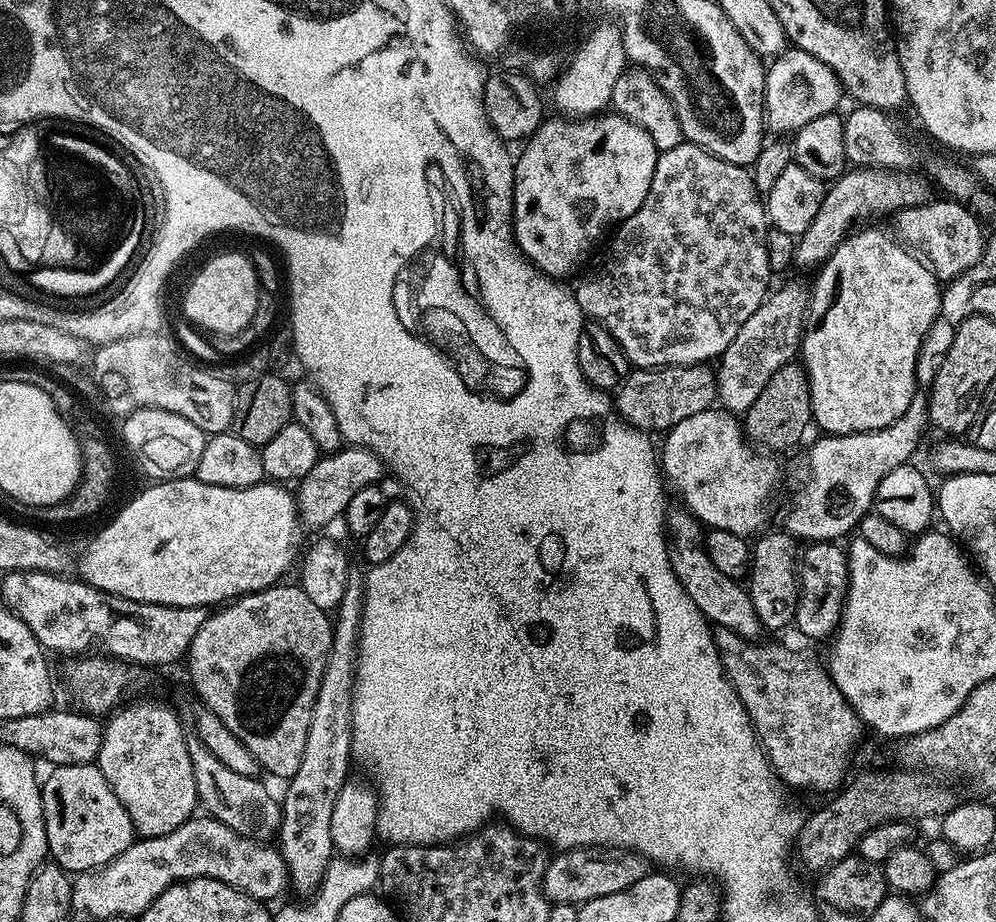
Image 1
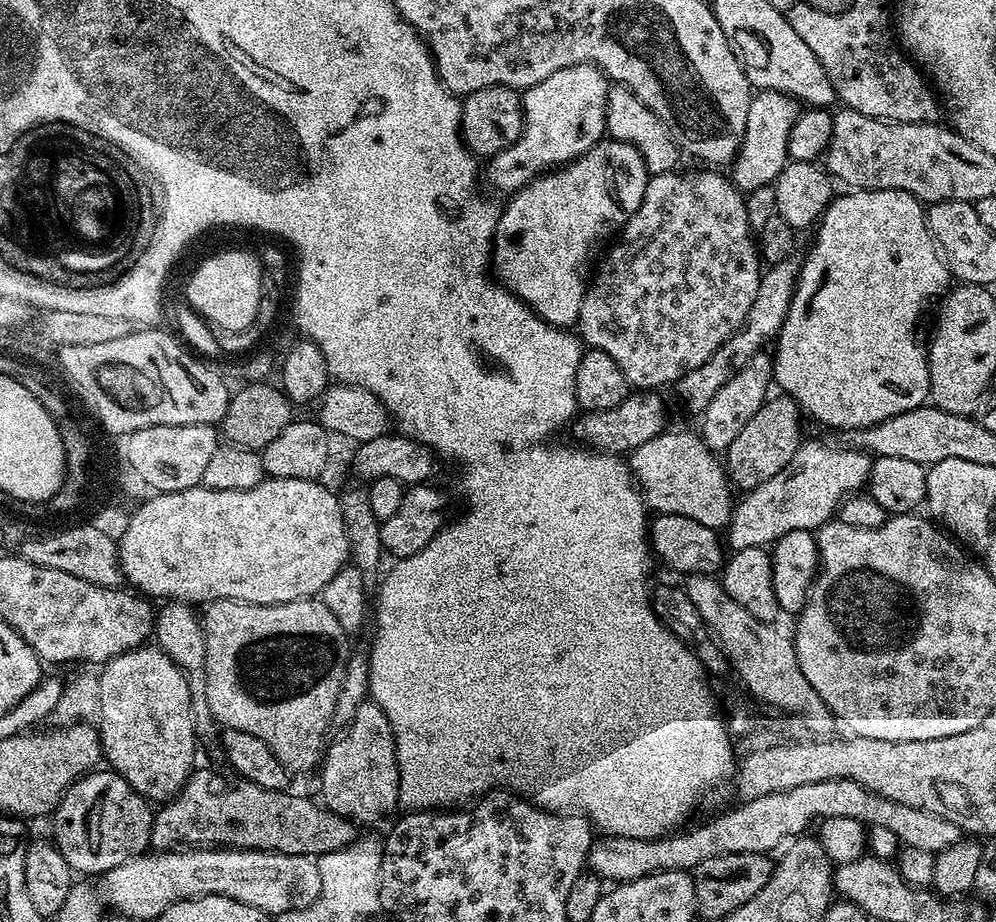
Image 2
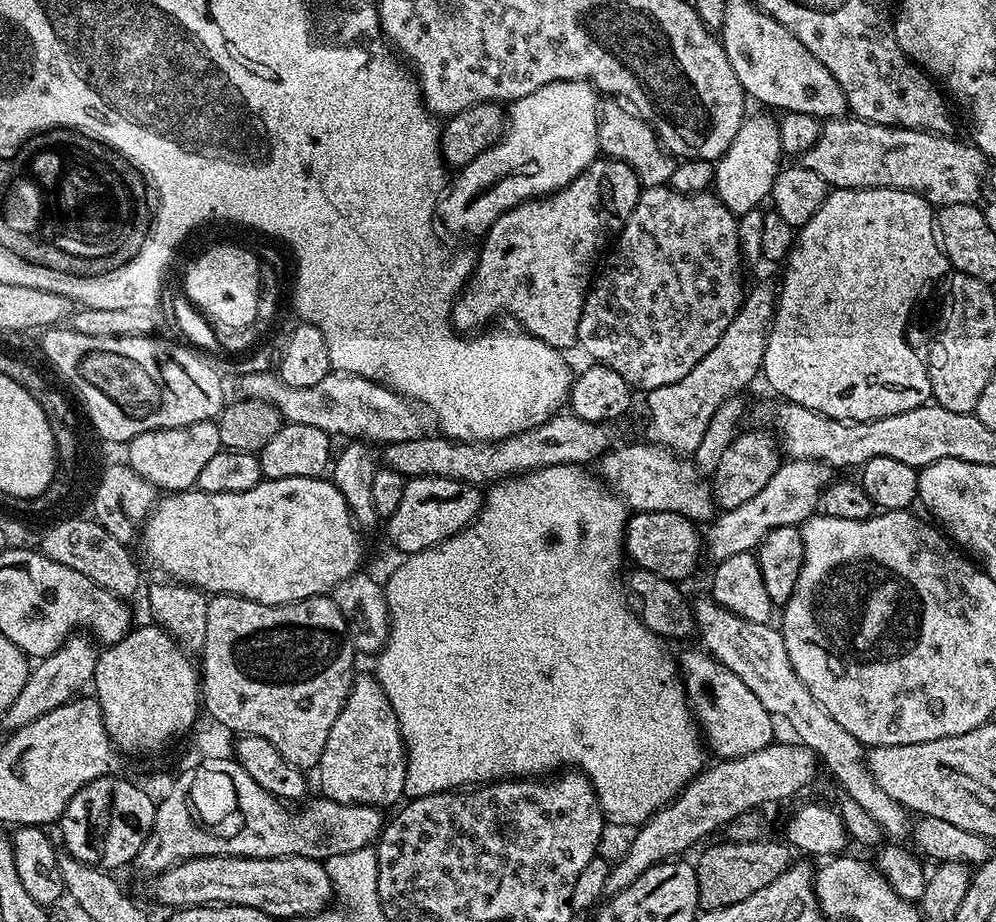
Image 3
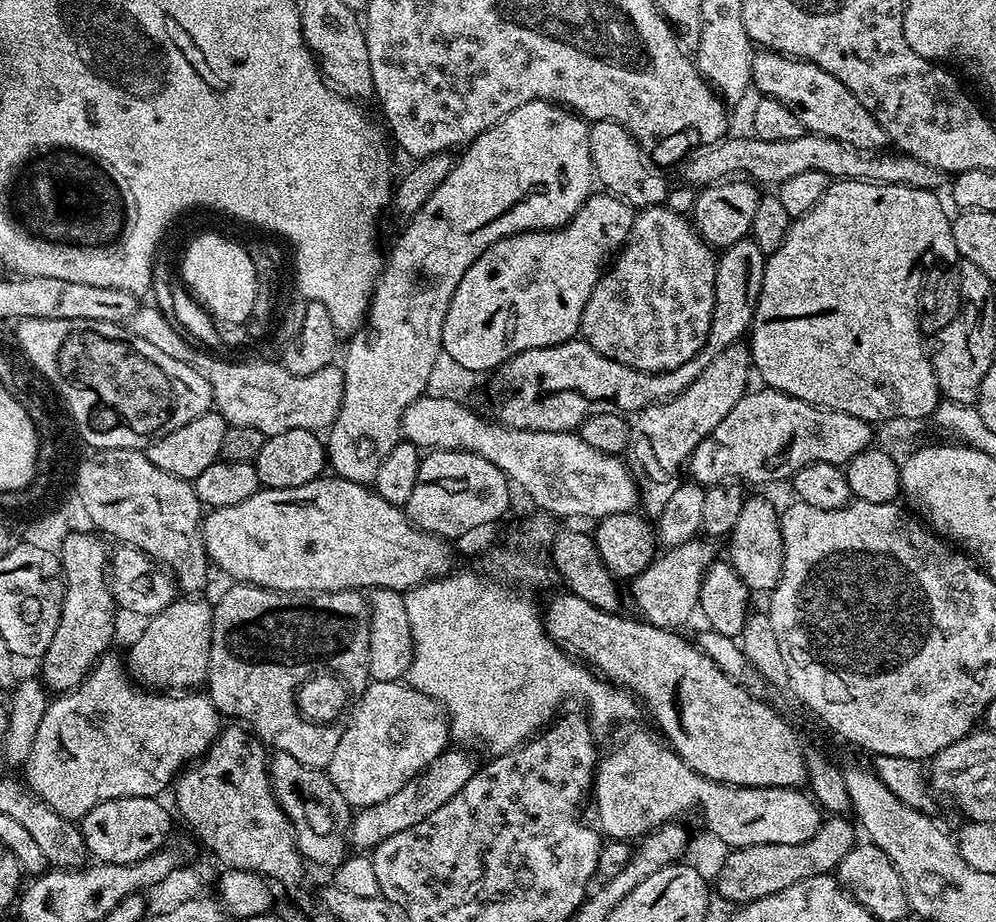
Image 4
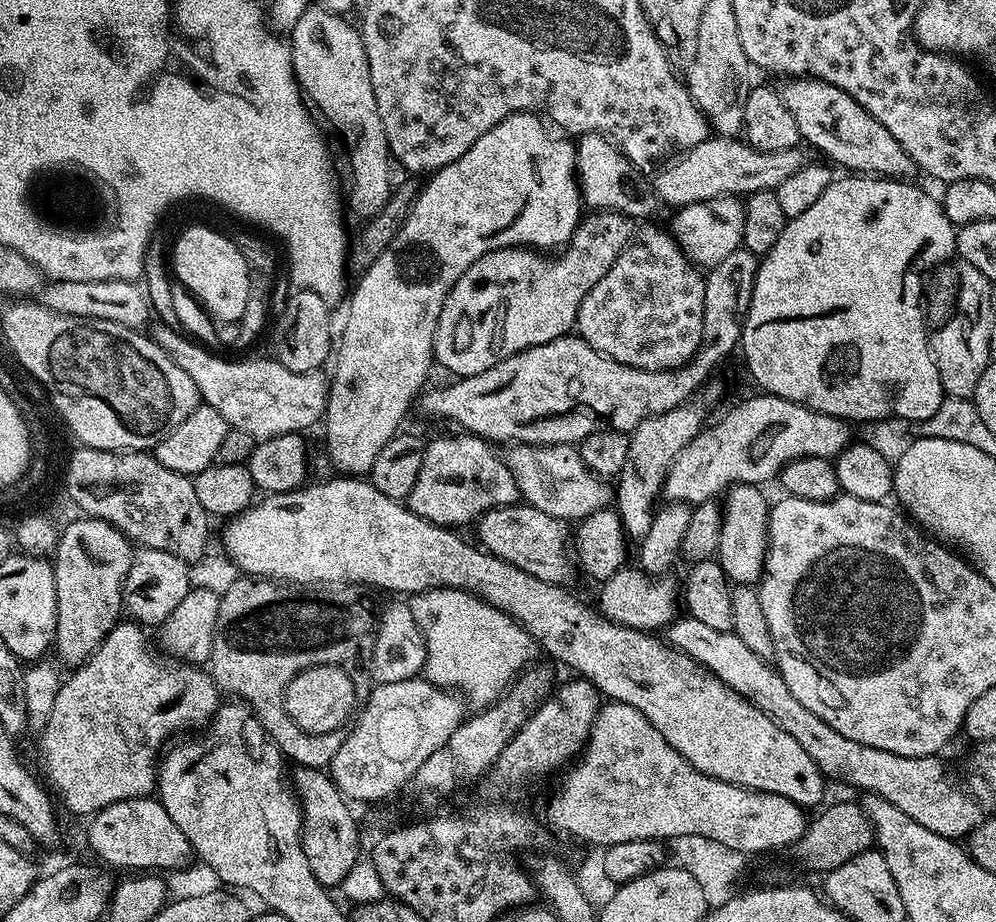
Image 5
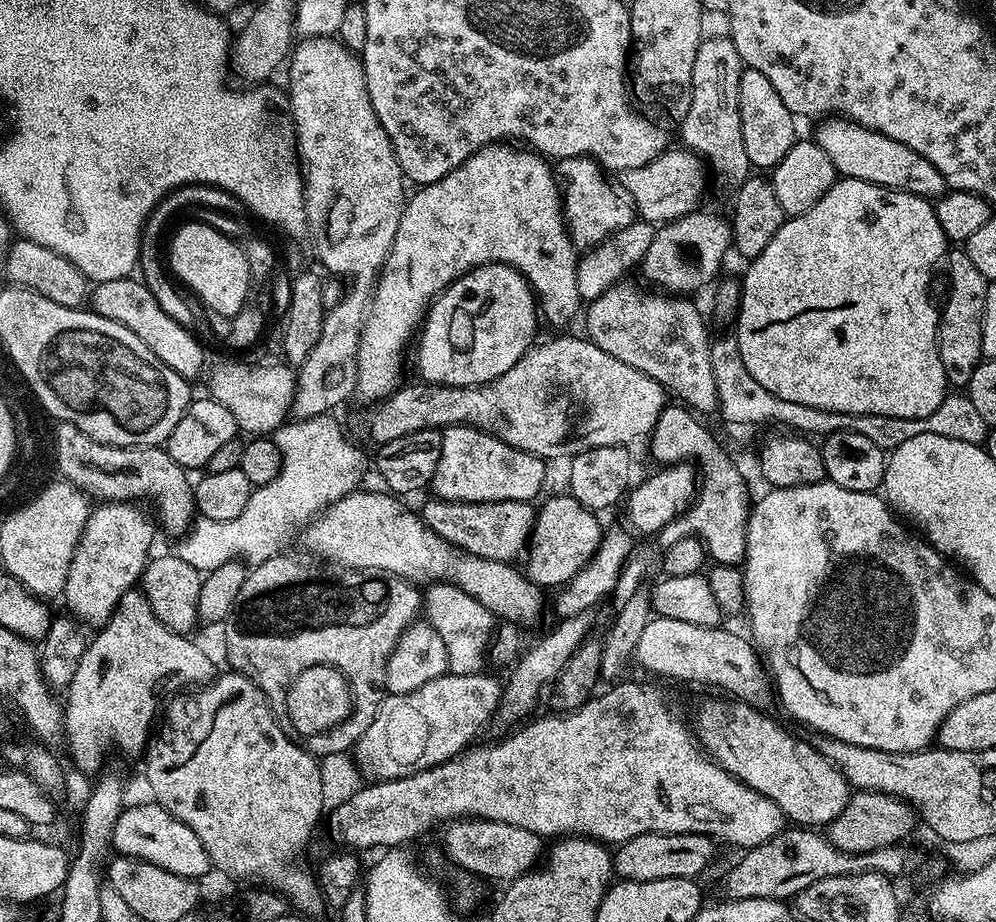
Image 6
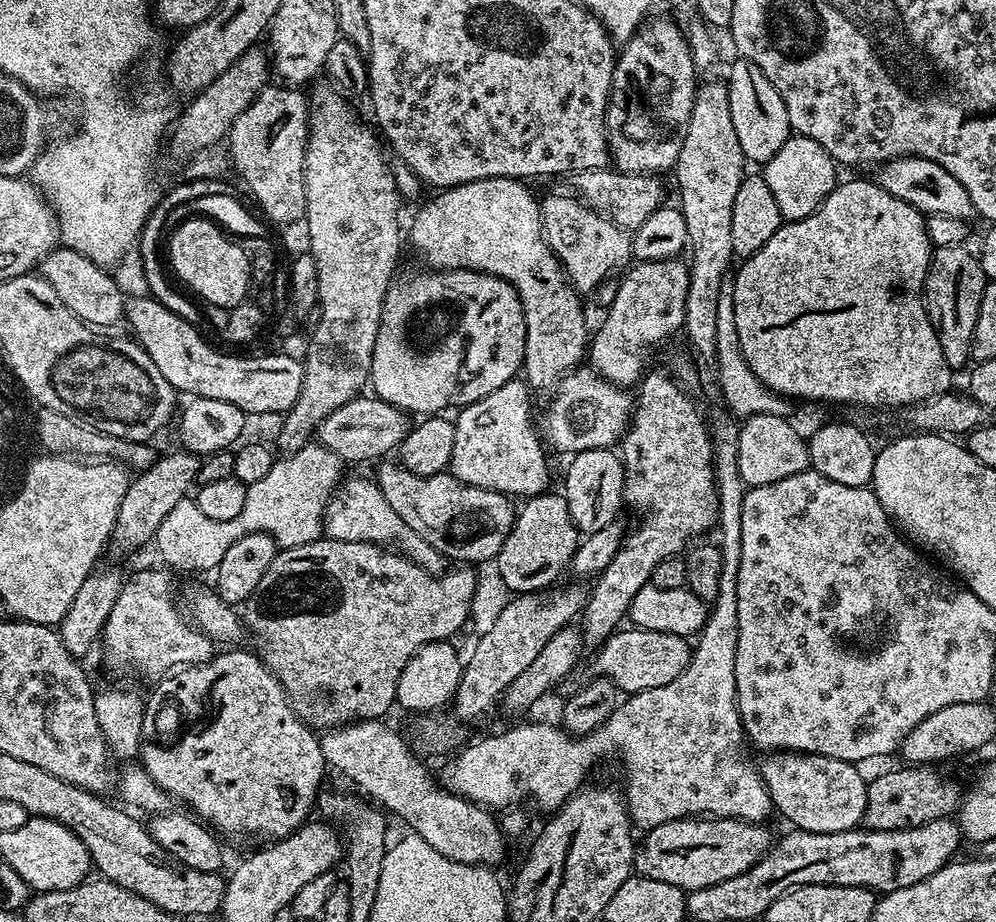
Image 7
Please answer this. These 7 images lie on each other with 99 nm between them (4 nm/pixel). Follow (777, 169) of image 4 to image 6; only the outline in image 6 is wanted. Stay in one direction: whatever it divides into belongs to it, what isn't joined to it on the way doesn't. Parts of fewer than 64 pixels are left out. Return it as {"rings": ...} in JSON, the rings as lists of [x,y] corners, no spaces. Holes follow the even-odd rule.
{"rings":[[[672,146],[658,158],[654,158],[654,162],[646,162],[646,166],[619,173],[618,184],[635,206],[637,217],[659,226],[701,207],[704,172],[706,176],[706,165],[695,152],[689,152],[683,146]]]}

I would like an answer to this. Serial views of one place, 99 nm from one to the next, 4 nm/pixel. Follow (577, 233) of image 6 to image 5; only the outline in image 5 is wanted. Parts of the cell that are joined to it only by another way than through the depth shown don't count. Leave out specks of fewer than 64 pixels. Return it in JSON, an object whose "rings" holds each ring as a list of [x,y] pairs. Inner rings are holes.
{"rings":[[[585,132],[575,141],[576,179],[580,185],[580,199],[589,209],[620,212],[624,216],[641,218],[658,208],[656,193],[639,176],[637,165],[631,164],[609,137],[600,132]]]}

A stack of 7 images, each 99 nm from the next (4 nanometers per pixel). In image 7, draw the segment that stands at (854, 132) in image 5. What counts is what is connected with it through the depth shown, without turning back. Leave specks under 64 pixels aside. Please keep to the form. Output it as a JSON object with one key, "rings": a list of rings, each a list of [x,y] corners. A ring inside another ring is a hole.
{"rings":[[[901,156],[898,160],[886,160],[875,169],[875,183],[882,186],[894,198],[902,198],[910,206],[914,206],[925,217],[930,214],[947,214],[950,218],[971,221],[977,215],[974,202],[970,202],[970,194],[966,194],[966,186],[950,174],[938,162],[930,162],[930,158],[921,156]],[[973,216],[973,217],[972,217]]]}

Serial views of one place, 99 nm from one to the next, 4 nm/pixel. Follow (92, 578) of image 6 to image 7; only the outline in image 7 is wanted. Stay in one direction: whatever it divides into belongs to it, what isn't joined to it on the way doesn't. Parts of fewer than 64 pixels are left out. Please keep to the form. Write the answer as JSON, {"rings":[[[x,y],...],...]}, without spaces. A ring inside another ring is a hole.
{"rings":[[[175,450],[157,455],[156,461],[139,473],[140,476],[131,481],[122,498],[122,506],[118,506],[118,518],[112,528],[113,545],[120,548],[140,548],[144,543],[155,537],[158,526],[162,524],[162,518],[178,506],[180,500],[185,499],[188,487],[191,489],[196,484],[196,475],[201,457],[194,452]]]}

